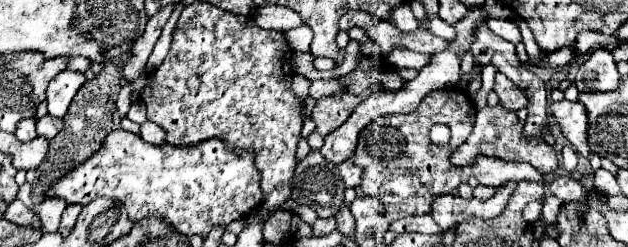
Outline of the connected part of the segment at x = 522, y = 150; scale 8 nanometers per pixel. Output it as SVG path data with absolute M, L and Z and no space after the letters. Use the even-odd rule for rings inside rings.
M484 107L482 111L476 113L474 133L451 155L450 161L453 165L462 167L471 164L477 155L482 154L502 157L502 159L514 159L514 161L526 161L544 175L552 173L558 167L556 151L552 149L552 145L546 145L540 139L530 139L530 141L524 139L522 127L524 127L524 123L516 117L516 113L506 111L502 107L494 107L494 109ZM496 111L502 111L502 113L496 113Z

